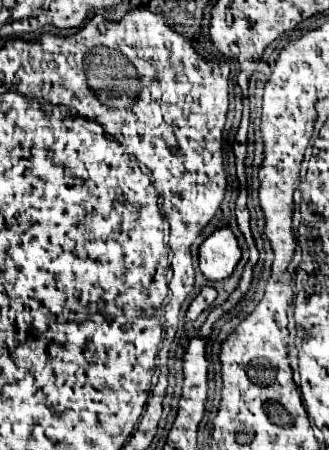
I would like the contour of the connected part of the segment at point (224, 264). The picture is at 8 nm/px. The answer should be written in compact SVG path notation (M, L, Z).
M228 227L214 231L200 245L200 269L206 279L222 281L234 273L234 267L242 259L242 249Z

